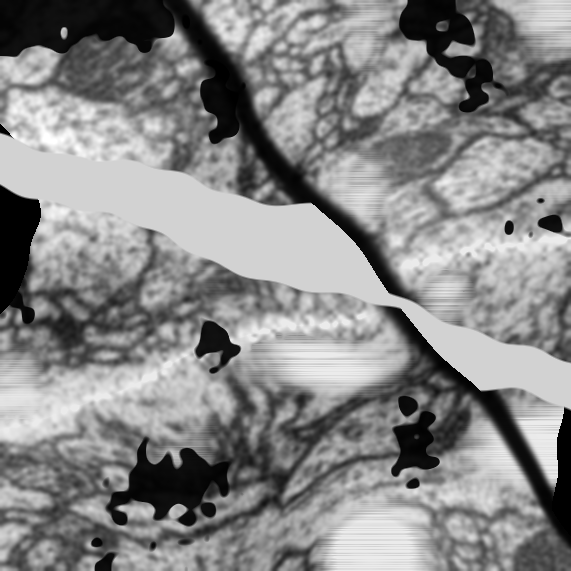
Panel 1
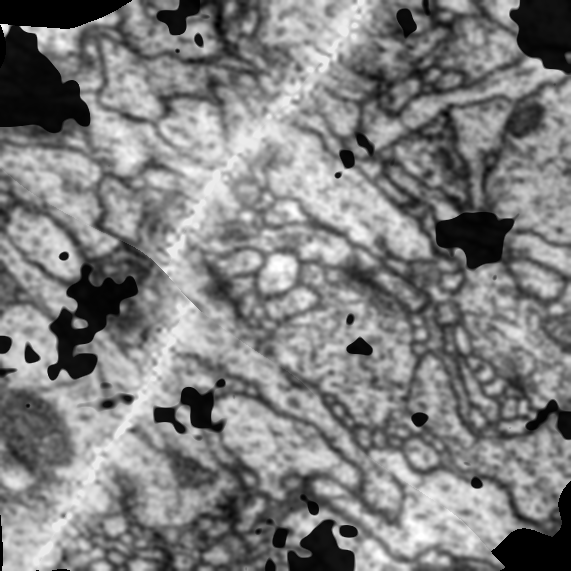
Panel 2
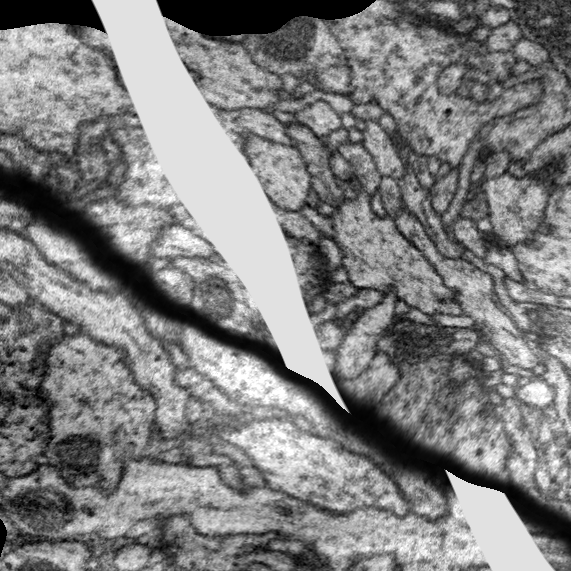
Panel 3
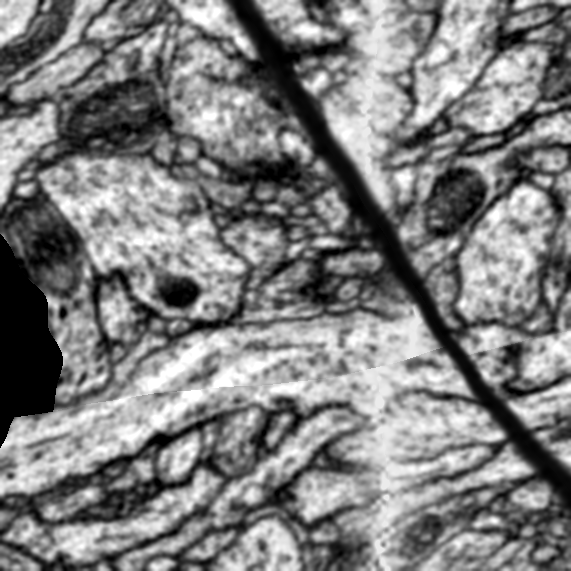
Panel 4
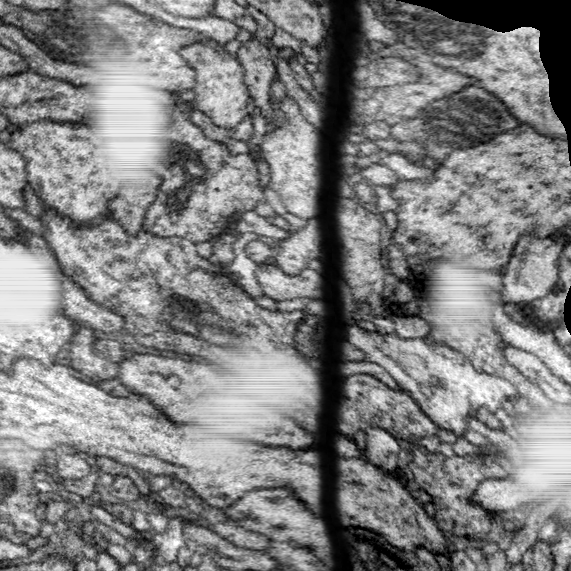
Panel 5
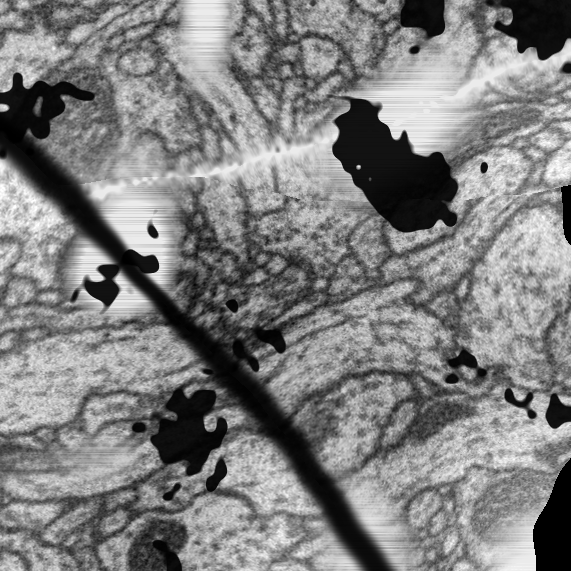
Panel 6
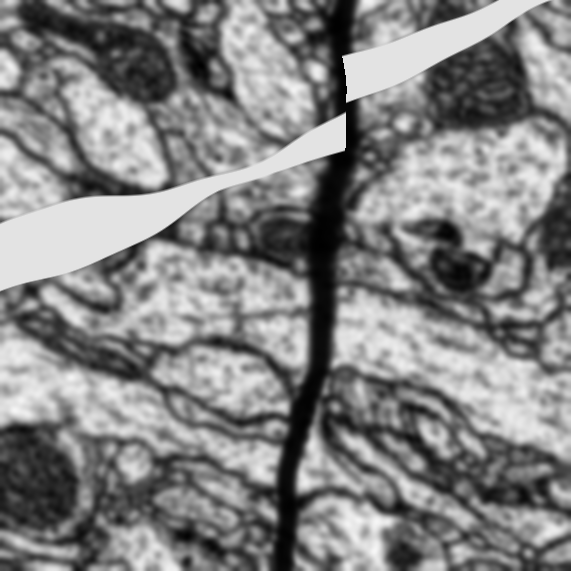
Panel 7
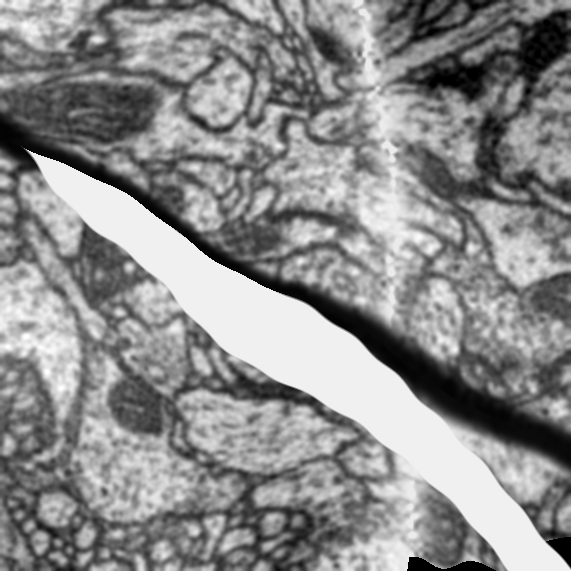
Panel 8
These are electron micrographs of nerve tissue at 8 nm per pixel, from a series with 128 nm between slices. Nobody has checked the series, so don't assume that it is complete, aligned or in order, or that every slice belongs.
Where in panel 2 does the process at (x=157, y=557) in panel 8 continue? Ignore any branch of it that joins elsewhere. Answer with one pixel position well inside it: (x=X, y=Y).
(x=216, y=556)

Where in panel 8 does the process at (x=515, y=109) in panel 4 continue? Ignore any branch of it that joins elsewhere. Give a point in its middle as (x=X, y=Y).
(x=184, y=40)

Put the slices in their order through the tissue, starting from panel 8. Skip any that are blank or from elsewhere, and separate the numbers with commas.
8, 2, 3, 5, 1, 6, 7, 4

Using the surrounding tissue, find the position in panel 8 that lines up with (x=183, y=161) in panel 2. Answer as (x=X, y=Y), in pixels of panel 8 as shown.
(x=202, y=124)

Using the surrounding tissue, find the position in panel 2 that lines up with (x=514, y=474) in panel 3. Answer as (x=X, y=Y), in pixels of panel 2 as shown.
(x=442, y=407)

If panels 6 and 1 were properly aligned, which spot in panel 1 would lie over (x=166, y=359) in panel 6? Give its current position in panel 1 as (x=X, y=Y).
(x=157, y=399)

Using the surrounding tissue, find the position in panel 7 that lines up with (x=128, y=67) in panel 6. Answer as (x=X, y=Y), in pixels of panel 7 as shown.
(x=404, y=18)

